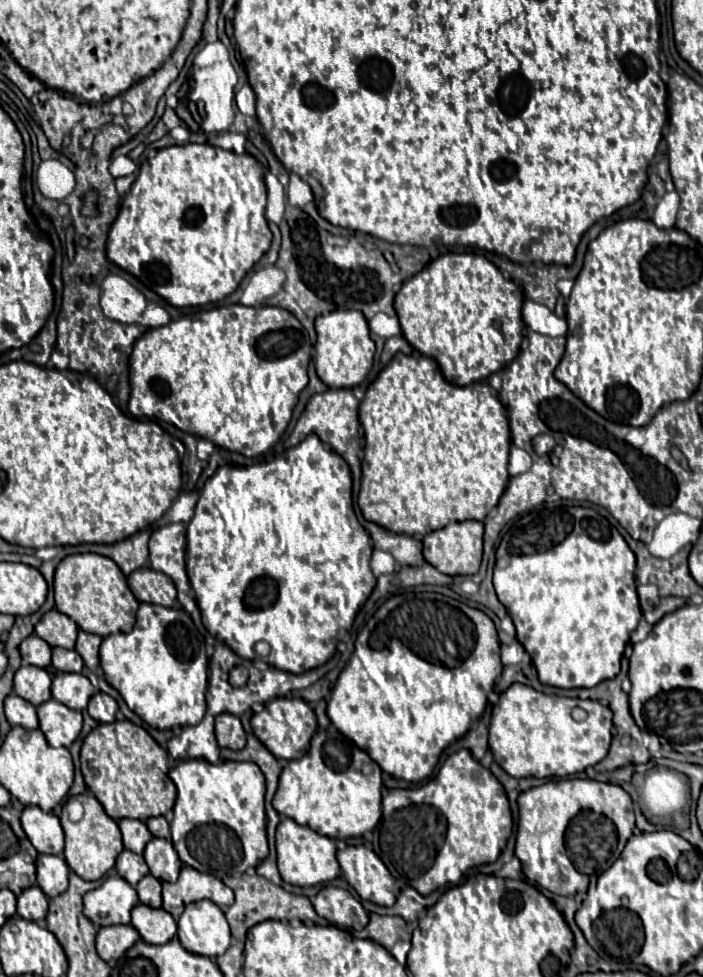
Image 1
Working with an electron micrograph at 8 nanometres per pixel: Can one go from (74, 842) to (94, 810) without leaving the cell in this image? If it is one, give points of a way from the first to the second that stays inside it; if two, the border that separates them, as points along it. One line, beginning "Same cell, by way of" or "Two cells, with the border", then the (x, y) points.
Same cell, by way of (84, 830)

